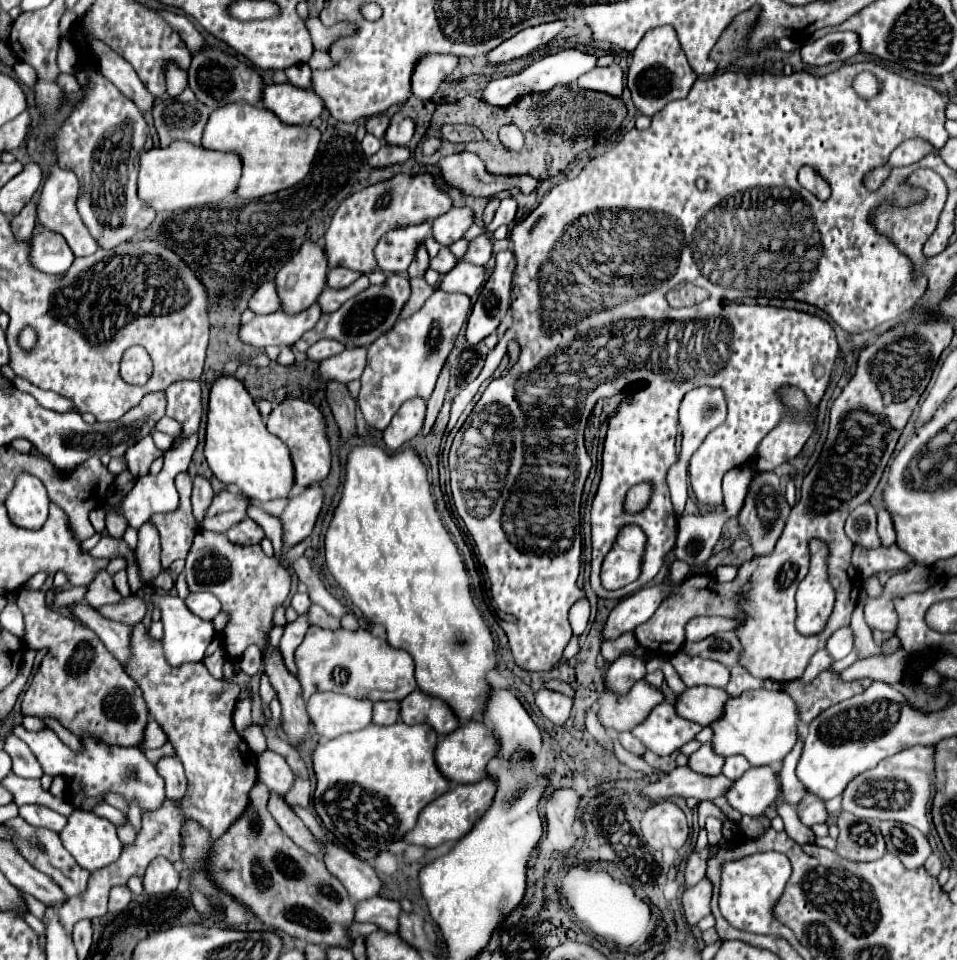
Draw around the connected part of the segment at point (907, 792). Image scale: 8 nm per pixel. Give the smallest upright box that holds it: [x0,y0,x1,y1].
[842,746,934,836]

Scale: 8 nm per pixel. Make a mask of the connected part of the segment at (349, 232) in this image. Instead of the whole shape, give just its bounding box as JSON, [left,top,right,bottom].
[324,174,452,274]

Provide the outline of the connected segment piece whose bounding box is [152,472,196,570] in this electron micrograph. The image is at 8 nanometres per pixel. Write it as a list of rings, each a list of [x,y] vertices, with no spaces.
[[[188,472],[178,474],[176,478],[178,494],[180,494],[180,506],[174,512],[152,516],[154,526],[160,530],[162,540],[162,568],[168,570],[168,566],[178,560],[186,558],[192,538],[196,534],[196,518],[192,514],[190,506],[190,492],[192,492],[192,478]]]

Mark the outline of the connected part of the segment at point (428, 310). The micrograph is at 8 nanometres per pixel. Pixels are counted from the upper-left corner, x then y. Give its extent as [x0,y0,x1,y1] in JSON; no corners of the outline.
[358,290,472,430]

